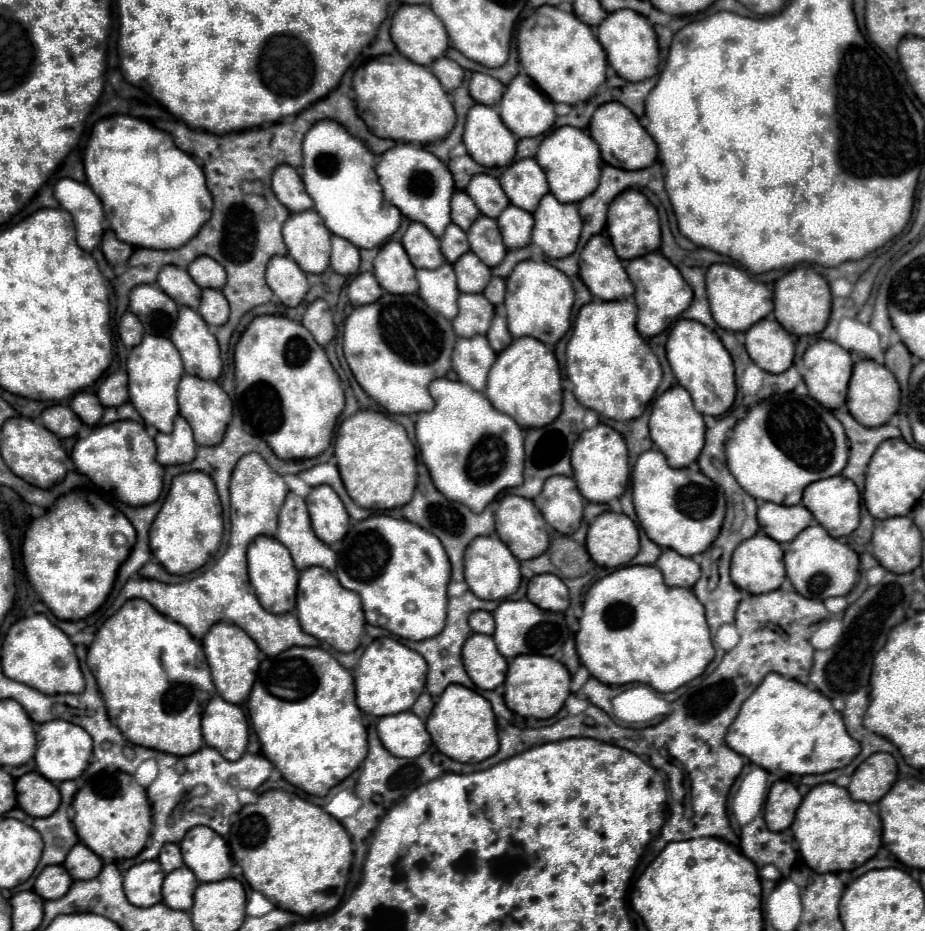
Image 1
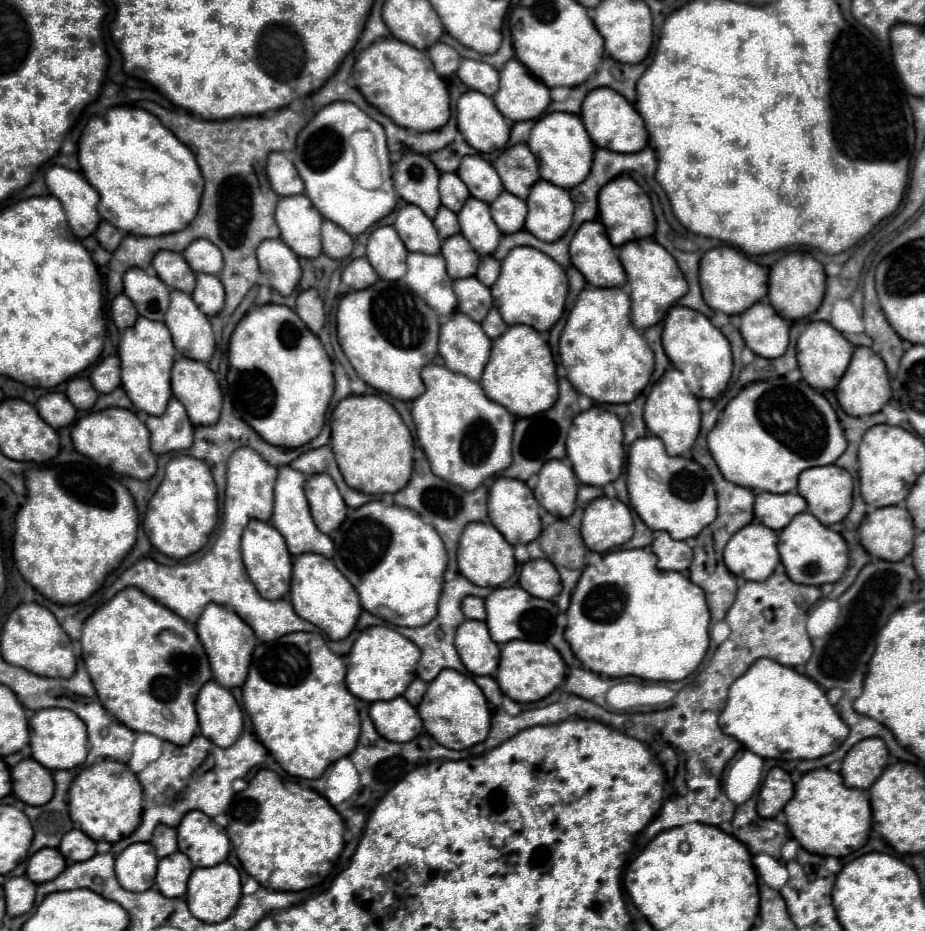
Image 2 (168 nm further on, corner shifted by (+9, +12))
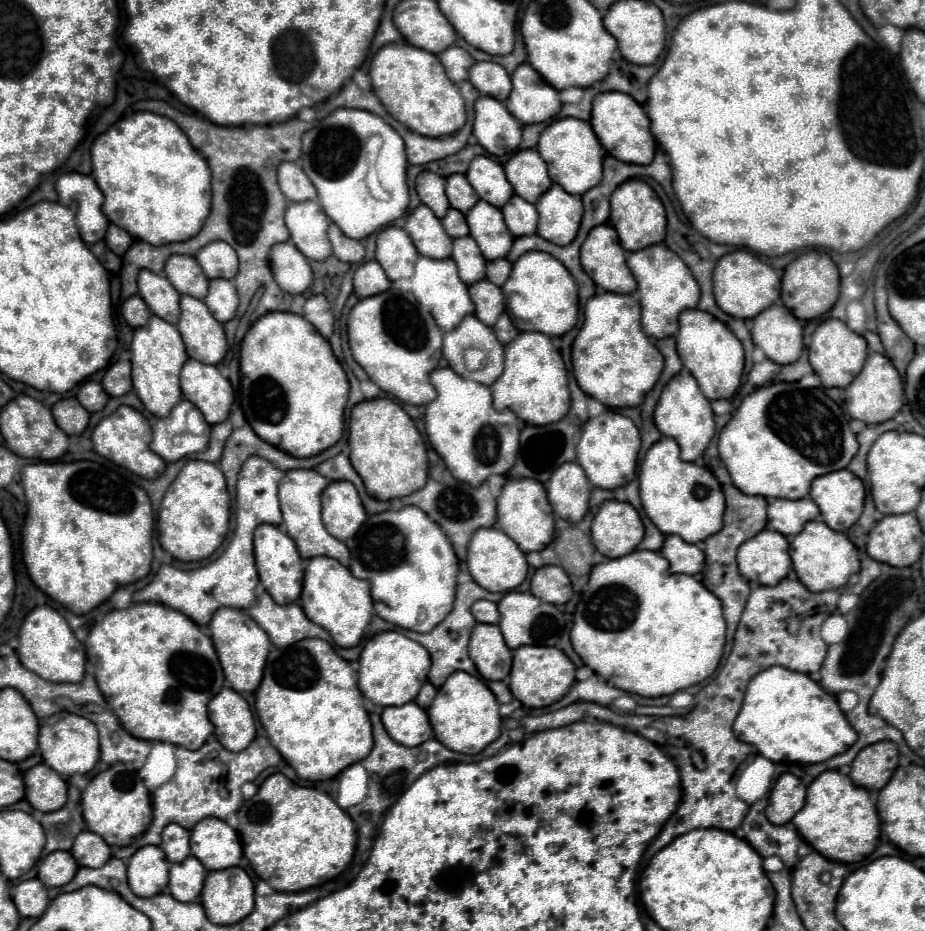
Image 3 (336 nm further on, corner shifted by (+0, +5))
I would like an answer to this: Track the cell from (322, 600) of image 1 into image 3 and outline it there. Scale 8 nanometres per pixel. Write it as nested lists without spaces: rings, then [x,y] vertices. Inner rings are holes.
[[[312,557],[306,563],[300,605],[312,623],[324,627],[332,635],[338,647],[356,647],[374,613],[370,583],[366,579],[354,577],[348,567],[332,557]]]

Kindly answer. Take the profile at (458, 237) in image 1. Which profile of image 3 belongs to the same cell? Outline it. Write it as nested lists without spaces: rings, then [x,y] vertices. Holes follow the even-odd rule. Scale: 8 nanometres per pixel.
[[[450,209],[446,213],[446,217],[442,219],[442,225],[444,225],[444,231],[450,235],[450,237],[464,237],[468,235],[468,225],[466,225],[466,217],[456,211],[456,209]]]

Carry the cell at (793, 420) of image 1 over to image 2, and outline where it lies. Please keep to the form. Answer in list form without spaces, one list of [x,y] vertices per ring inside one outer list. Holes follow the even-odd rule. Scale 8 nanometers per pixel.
[[[785,378],[753,382],[745,386],[723,410],[721,420],[707,436],[707,444],[713,460],[717,462],[721,474],[727,480],[745,486],[749,490],[763,490],[773,494],[785,494],[795,490],[797,476],[803,470],[813,466],[833,464],[847,448],[843,428],[827,398],[803,380],[789,384]]]

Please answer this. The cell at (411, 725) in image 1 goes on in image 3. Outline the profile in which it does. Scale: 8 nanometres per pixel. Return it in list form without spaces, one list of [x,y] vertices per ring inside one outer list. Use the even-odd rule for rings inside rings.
[[[414,701],[402,707],[386,707],[382,713],[382,723],[388,735],[392,735],[396,743],[404,743],[406,747],[416,747],[424,743],[424,739],[432,737],[428,713]]]

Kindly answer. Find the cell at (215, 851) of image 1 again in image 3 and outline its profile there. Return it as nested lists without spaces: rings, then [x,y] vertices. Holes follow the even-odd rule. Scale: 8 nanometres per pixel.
[[[216,817],[202,819],[192,829],[190,847],[192,855],[196,855],[210,871],[236,867],[242,857],[242,843],[238,833],[226,821]]]

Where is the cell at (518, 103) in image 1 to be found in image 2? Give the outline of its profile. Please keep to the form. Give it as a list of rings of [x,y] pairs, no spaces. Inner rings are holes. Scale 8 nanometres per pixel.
[[[515,58],[503,66],[499,76],[501,84],[493,102],[505,118],[511,122],[535,120],[547,110],[551,102],[549,88],[531,76],[531,72],[527,72]]]

